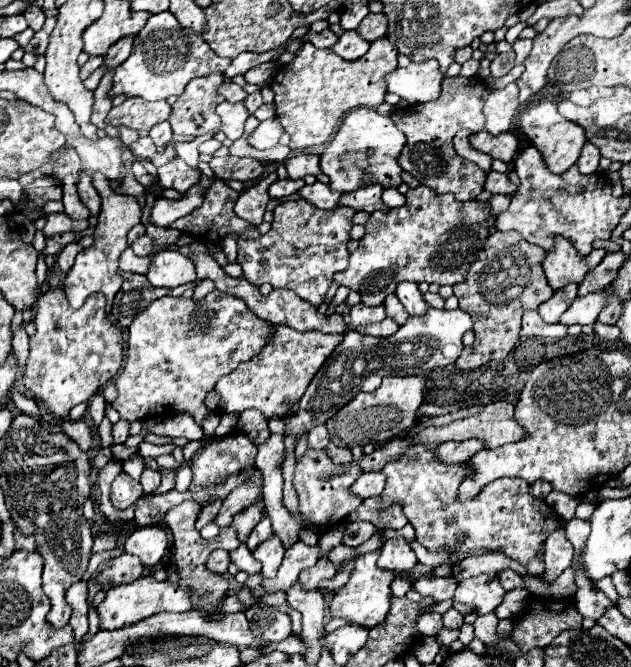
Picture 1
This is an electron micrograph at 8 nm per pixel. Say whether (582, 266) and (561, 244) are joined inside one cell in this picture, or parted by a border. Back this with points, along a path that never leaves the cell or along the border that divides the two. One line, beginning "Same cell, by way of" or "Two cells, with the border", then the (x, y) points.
Same cell, by way of (567, 260)

